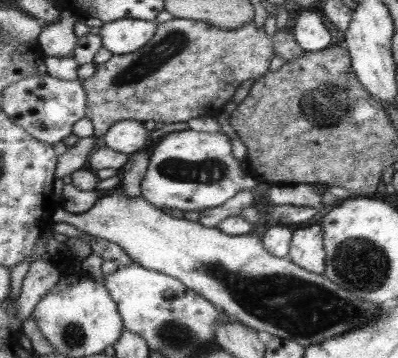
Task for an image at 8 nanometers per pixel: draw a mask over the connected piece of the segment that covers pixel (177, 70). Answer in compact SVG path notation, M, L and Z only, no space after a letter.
M172 18L169 21L159 23L156 25L155 34L143 45L140 49L135 50L135 52L129 54L111 55L111 58L107 62L102 62L101 64L94 64L95 71L89 78L85 80L80 80L81 89L85 91L85 116L89 122L91 122L93 128L93 136L104 136L107 130L115 124L115 122L123 120L133 120L139 123L145 123L148 120L153 122L161 122L164 124L171 123L185 123L191 119L198 117L210 117L215 115L229 102L235 93L235 89L245 80L257 79L261 75L264 75L269 68L269 61L274 56L274 48L272 45L272 40L263 31L262 28L255 26L253 19L245 21L241 26L237 26L236 29L227 30L218 26L213 26L211 23L202 20L187 20L182 18Z

